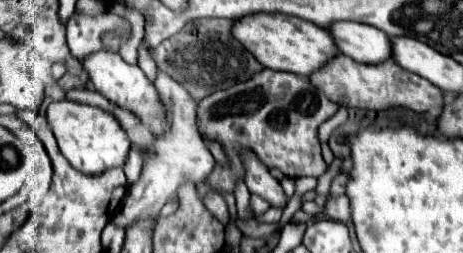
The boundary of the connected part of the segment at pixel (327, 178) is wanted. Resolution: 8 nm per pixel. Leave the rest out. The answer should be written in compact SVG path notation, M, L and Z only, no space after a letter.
M334 158L329 169L321 177L318 178L318 184L315 188L317 195L329 195L331 181L338 174L341 164L341 159Z

